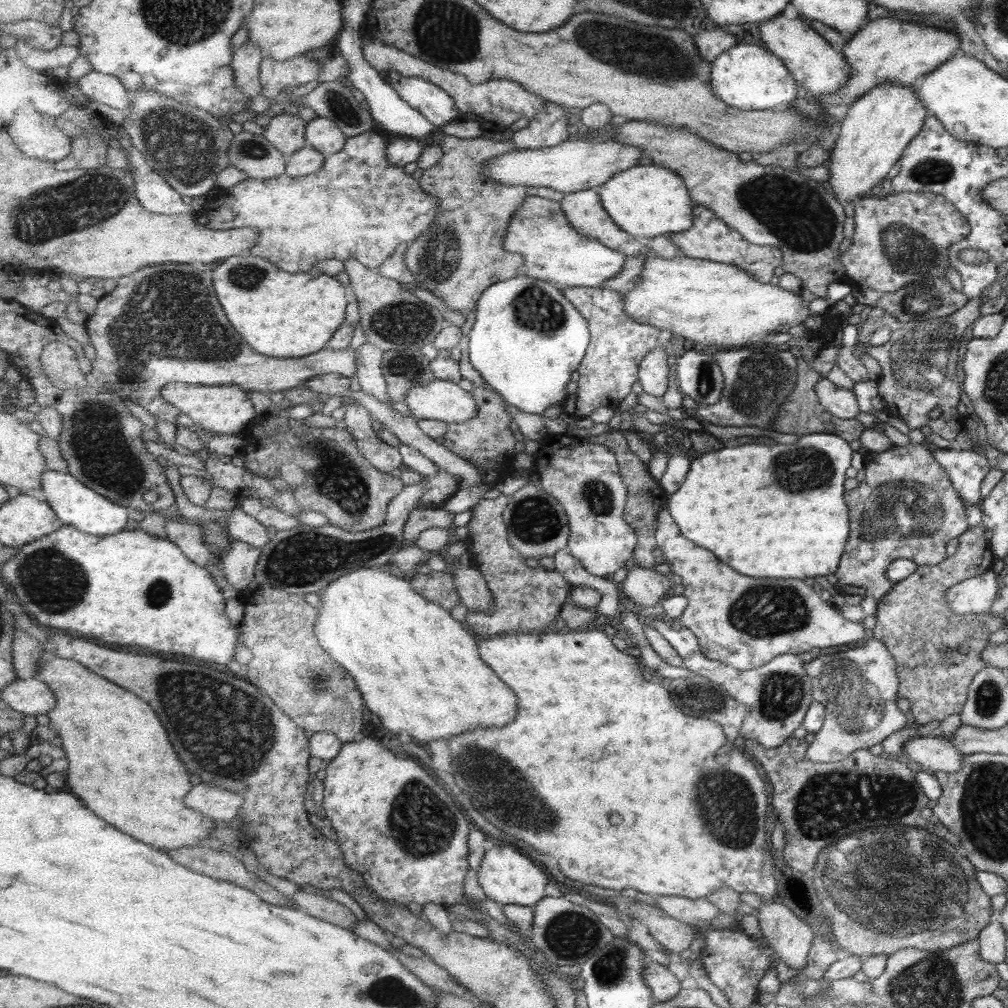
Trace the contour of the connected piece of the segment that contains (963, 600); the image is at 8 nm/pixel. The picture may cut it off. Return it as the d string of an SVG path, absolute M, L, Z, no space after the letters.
M989 570L950 586L945 592L950 610L957 614L989 612L989 607L998 597L1001 587L995 581L996 575L997 573Z

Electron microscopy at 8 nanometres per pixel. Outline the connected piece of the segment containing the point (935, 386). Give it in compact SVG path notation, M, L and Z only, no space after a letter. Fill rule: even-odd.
M985 295L968 300L961 308L946 317L935 320L899 322L891 314L880 308L872 308L867 318L858 326L857 343L867 355L877 361L881 367L880 377L876 378L878 396L887 406L887 414L904 422L909 429L929 426L932 433L938 434L953 443L953 440L967 424L967 419L956 411L961 398L961 335L969 329L972 322L979 318L979 299ZM940 408L937 418L929 418L931 410Z

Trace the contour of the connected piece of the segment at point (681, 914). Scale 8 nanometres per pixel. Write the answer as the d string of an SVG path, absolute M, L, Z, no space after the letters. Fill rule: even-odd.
M661 895L658 898L657 906L661 907L669 916L694 926L697 926L700 920L713 920L721 913L719 908L706 898Z

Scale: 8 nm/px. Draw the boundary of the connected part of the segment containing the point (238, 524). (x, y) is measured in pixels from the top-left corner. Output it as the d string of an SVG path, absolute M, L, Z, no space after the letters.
M240 507L230 511L230 518L225 520L224 524L232 540L241 540L258 549L263 549L273 537L268 533L268 527Z

